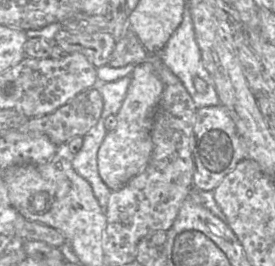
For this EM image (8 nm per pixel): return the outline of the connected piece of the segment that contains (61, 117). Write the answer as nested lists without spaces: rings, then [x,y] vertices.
[[[92,87],[70,99],[54,112],[29,118],[16,130],[19,133],[41,133],[58,147],[74,137],[83,137],[98,122],[103,101],[97,88]]]

